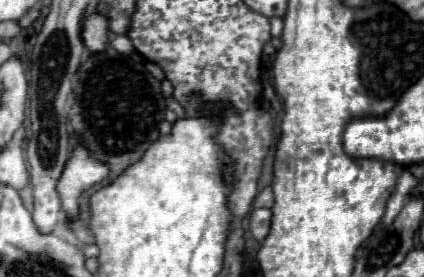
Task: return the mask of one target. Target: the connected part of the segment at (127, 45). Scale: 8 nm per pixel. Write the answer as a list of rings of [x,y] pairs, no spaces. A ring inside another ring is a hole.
[[[116,35],[110,43],[112,43],[112,47],[114,47],[116,51],[120,51],[120,53],[130,53],[130,51],[134,51],[132,41],[130,41],[126,35]]]

